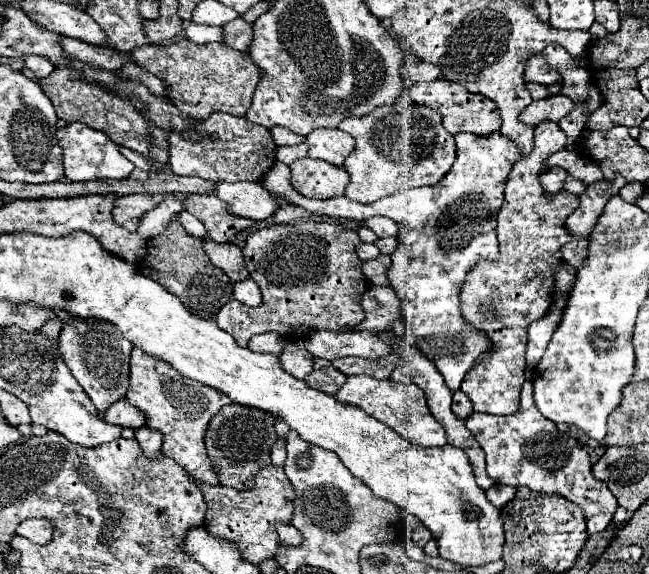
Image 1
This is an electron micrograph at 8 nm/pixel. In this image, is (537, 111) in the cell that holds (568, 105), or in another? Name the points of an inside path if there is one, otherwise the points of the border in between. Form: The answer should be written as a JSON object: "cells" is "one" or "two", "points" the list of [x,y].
{"cells":"one","points":[[555,100]]}

